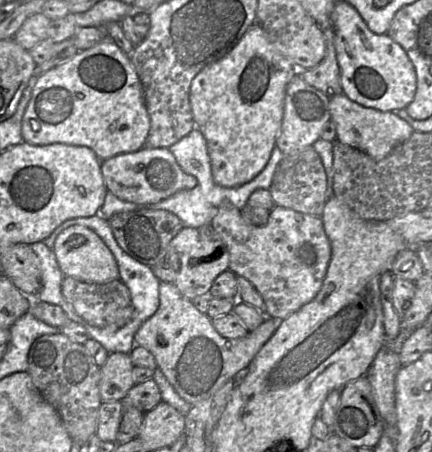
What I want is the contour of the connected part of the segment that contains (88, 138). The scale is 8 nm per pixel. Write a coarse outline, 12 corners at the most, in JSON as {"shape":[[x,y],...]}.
{"shape":[[109,36],[36,76],[23,141],[145,146],[144,89]]}

